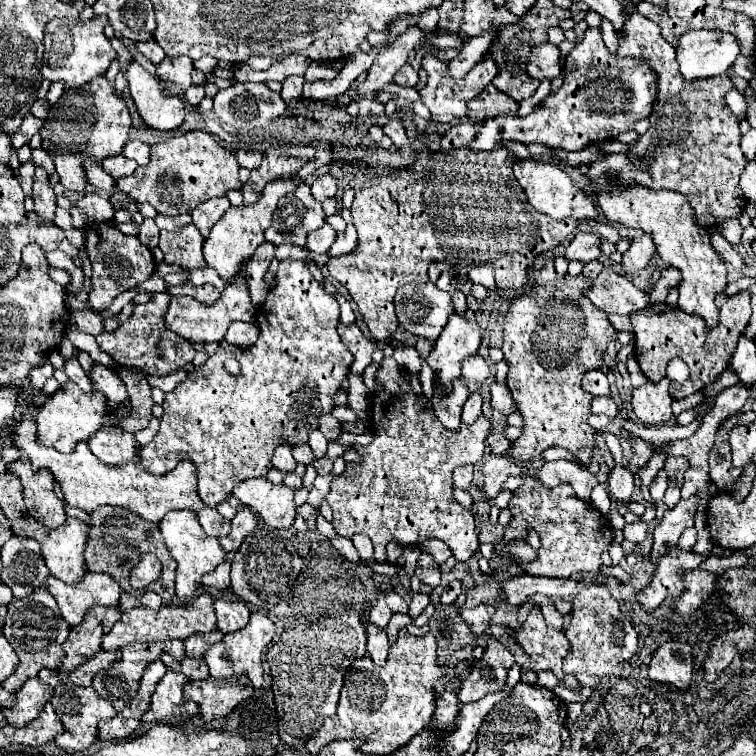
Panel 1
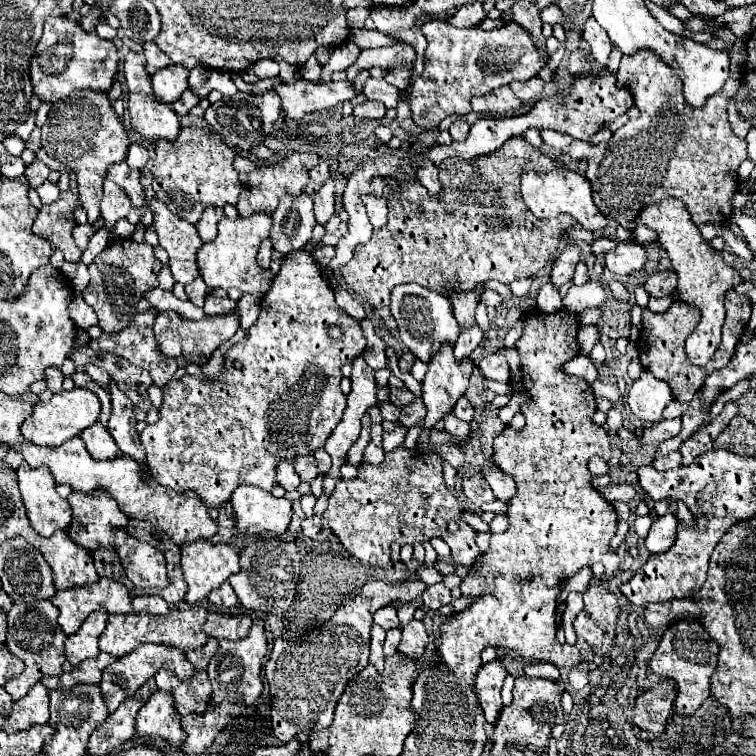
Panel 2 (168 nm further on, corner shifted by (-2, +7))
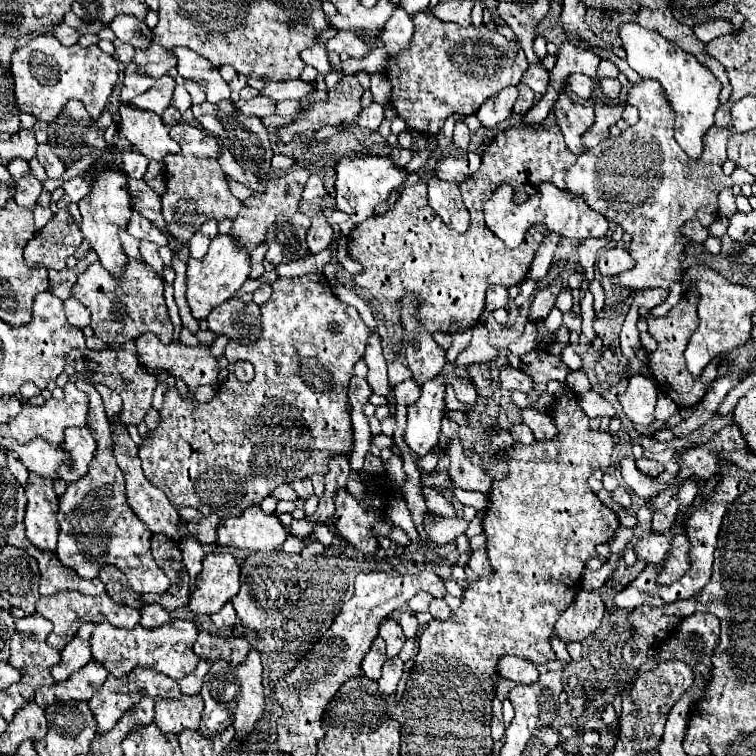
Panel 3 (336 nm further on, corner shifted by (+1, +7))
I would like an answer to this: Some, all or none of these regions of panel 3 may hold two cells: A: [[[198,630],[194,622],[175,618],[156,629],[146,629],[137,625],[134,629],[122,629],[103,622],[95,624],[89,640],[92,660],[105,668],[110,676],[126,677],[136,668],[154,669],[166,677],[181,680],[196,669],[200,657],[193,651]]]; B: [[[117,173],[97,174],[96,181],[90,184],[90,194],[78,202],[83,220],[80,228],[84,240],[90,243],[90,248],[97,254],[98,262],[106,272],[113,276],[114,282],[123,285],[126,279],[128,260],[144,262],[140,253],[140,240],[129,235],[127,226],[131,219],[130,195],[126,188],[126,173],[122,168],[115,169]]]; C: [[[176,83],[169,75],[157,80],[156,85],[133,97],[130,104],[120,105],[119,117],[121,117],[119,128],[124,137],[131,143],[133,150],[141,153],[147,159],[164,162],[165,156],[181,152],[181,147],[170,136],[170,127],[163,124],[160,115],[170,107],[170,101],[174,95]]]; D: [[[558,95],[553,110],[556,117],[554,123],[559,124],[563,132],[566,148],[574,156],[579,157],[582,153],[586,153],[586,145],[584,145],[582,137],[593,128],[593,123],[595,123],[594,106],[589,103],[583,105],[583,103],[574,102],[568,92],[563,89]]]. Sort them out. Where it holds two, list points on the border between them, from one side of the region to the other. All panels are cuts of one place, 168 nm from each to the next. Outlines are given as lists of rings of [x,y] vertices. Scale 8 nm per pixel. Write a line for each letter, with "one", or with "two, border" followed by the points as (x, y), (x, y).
A: one
B: two, border (125, 230), (123, 229), (119, 233), (119, 238), (128, 259)
C: two, border (129, 104), (135, 108), (141, 108), (159, 115)
D: one

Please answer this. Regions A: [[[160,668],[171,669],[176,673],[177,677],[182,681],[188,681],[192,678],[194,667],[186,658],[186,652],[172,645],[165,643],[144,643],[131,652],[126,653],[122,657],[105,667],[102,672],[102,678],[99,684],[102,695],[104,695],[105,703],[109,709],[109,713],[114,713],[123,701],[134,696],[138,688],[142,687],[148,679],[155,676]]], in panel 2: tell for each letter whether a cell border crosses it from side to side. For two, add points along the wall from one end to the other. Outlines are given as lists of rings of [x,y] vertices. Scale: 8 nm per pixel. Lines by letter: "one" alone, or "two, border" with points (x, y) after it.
A: one

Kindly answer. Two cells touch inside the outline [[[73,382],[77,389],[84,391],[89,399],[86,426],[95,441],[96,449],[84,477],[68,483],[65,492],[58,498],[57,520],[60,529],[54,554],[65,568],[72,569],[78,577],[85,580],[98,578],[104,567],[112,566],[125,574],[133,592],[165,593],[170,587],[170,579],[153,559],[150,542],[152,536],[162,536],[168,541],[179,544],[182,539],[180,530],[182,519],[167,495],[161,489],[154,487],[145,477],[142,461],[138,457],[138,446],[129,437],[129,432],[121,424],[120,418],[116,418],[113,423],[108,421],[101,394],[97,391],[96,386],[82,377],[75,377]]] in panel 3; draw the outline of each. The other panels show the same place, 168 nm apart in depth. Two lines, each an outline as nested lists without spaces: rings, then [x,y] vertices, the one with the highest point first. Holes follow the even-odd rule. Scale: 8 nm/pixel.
[[[75,377],[73,382],[89,399],[86,426],[96,449],[84,477],[68,483],[65,492],[58,498],[57,520],[60,529],[54,554],[65,568],[72,569],[85,580],[98,578],[104,567],[112,566],[125,574],[133,592],[165,593],[170,587],[170,579],[152,557],[152,534],[127,505],[124,474],[115,460],[113,423],[108,421],[101,394],[85,378]]]
[[[116,418],[112,426],[112,438],[114,441],[115,460],[125,479],[125,496],[129,509],[133,511],[134,516],[146,525],[152,536],[162,536],[168,541],[180,543],[182,534],[180,530],[180,519],[178,510],[171,504],[167,495],[154,487],[149,479],[145,477],[142,468],[142,461],[138,457],[138,446],[129,437],[126,427],[121,424],[120,418]]]

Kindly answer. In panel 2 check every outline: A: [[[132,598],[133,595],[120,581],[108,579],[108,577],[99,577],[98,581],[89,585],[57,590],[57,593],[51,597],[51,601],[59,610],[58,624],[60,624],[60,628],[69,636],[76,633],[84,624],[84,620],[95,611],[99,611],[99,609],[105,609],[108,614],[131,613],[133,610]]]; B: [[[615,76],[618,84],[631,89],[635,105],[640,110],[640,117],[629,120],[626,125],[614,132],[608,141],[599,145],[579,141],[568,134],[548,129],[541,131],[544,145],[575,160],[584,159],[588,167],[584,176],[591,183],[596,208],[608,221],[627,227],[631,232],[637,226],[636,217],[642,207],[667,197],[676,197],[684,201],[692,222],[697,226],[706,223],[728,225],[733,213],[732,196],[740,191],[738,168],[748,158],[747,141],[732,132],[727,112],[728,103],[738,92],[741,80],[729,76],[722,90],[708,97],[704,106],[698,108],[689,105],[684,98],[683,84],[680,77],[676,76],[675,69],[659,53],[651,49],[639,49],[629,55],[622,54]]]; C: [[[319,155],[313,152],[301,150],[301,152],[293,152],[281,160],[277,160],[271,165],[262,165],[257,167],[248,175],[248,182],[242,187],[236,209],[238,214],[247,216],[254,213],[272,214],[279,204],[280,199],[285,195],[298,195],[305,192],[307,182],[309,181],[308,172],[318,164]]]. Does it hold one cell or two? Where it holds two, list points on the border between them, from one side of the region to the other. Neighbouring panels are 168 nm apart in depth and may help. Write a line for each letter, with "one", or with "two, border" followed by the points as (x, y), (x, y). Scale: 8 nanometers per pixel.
A: one
B: one
C: one

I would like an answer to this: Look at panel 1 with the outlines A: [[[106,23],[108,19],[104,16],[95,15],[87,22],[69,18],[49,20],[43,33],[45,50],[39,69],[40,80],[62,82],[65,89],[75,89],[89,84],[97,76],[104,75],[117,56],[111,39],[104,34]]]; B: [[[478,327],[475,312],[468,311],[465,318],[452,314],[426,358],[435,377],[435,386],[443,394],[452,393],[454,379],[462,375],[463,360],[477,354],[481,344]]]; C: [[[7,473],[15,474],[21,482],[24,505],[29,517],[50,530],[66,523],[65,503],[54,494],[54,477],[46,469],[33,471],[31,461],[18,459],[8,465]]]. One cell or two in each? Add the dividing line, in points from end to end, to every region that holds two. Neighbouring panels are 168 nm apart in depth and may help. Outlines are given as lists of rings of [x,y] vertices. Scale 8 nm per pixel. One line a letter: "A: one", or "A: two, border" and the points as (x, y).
A: one
B: one
C: one

